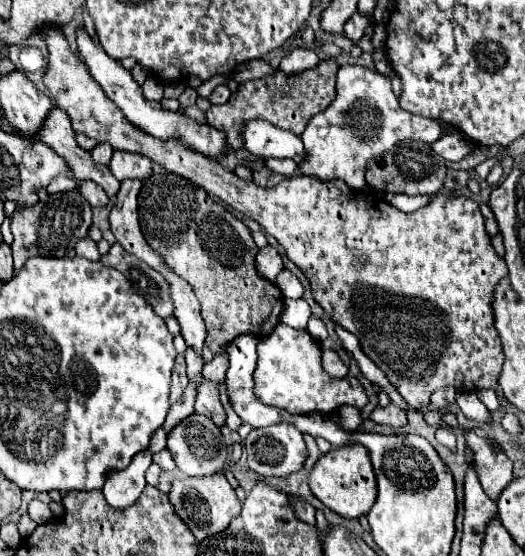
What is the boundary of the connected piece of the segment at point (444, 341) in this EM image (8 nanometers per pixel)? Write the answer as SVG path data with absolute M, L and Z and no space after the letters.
M45 27L43 35L49 47L49 69L43 83L57 107L67 111L71 117L73 129L95 141L107 141L113 149L143 153L169 171L201 185L209 195L221 197L229 207L255 219L283 245L289 261L305 273L313 299L321 305L325 315L359 339L363 353L377 363L409 407L425 411L429 407L429 397L439 387L453 385L459 391L497 389L499 371L503 369L503 347L493 325L495 317L491 315L491 303L495 287L507 277L507 265L505 259L495 253L475 201L437 195L427 207L403 213L377 195L373 205L371 193L351 191L343 181L321 183L317 177L295 175L273 189L263 189L253 181L245 183L213 159L207 159L177 141L159 141L133 127L121 115L119 107L115 107L115 103L103 95L103 89L91 79L87 65L71 53L61 29Z

